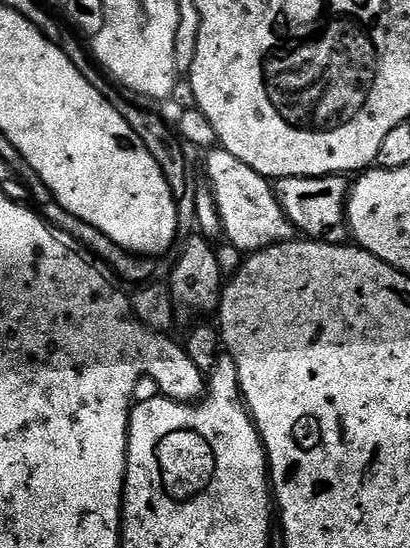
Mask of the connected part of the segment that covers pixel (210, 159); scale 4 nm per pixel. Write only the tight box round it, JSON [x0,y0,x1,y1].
[206,146,297,254]

